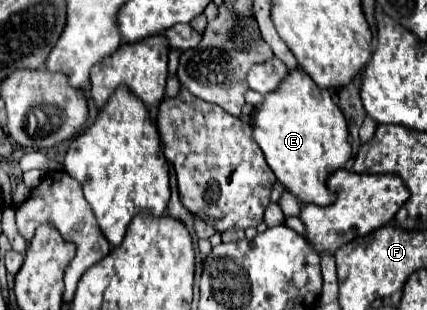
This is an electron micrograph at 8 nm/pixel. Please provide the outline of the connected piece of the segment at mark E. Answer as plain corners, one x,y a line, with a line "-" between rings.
295,69
285,77
277,91
265,95
265,101
255,111
253,123
253,137
259,143
267,165
291,195
303,203
321,207
335,201
335,193
329,191
327,179
337,169
343,169
353,153
347,141
345,117
327,89
319,89
309,75

